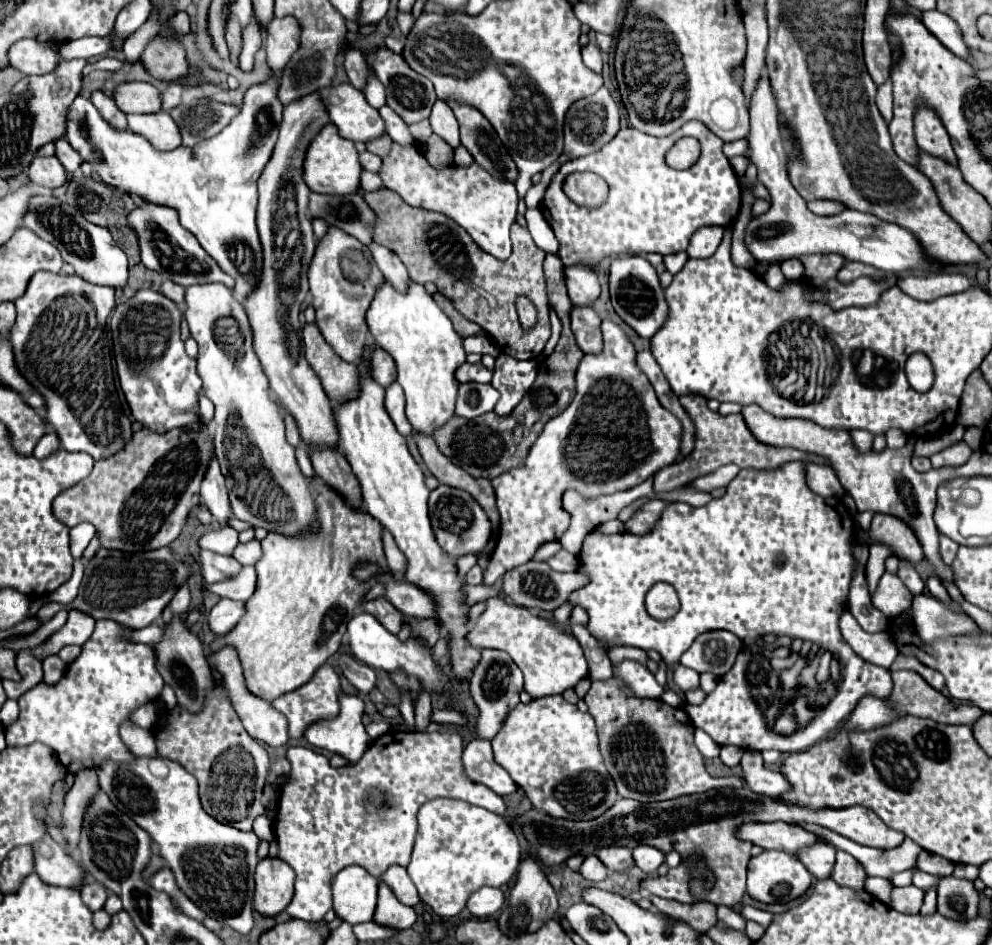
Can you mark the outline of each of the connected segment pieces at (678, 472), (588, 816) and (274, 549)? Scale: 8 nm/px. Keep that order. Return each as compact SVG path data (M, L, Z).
M681 395L679 397L681 405L687 409L687 413L691 415L691 419L695 421L697 427L697 441L695 441L695 449L691 455L687 455L683 461L673 463L665 469L661 469L655 475L655 491L657 493L667 493L673 491L677 487L689 485L691 481L695 481L701 475L713 473L715 469L727 465L727 463L735 463L739 469L777 469L789 461L799 461L805 455L801 451L793 451L793 449L779 449L779 447L765 447L763 443L757 443L757 439L753 439L753 435L749 435L749 429L745 427L743 417L737 415L727 415L721 417L719 413L713 413L707 407L707 399L703 395Z
M561 695L533 699L531 703L519 703L503 721L501 731L491 741L493 759L505 771L509 771L511 779L525 791L535 809L545 811L547 815L559 819L573 821L591 821L603 815L617 799L615 783L605 769L605 763L599 753L595 721L589 713L581 713L575 705L567 703Z
M313 483L313 487L317 491L315 505L317 515L321 519L321 533L309 533L299 537L283 537L277 533L269 533L261 541L263 555L255 565L257 589L245 603L245 615L233 627L233 631L229 631L223 637L217 637L211 643L213 653L223 647L233 647L237 651L247 689L265 701L273 701L293 689L299 689L333 653L337 653L341 639L347 631L347 623L355 615L357 603L371 587L371 583L359 583L351 575L351 571L359 561L377 563L377 559L383 557L383 527L373 517L369 517L369 513L361 509L349 509L345 501L337 493L333 493L325 483Z

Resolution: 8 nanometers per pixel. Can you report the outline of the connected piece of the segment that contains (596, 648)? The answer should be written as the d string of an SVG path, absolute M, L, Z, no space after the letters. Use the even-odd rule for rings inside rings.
M571 625L573 635L577 637L577 641L581 643L589 669L591 669L591 679L609 679L613 675L613 667L611 667L611 659L607 657L605 649L601 647L601 643L591 637L591 633L587 631L587 627L583 625Z

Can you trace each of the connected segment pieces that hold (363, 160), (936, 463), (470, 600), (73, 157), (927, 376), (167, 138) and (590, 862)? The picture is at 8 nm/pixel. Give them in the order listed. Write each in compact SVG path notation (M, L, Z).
M363 151L363 153L359 155L359 163L361 163L363 169L367 169L367 171L371 171L371 173L377 173L377 171L381 169L381 159L379 159L377 155L369 153L369 151Z
M961 441L957 445L947 447L945 451L933 455L931 457L931 465L933 465L933 469L939 469L939 467L961 467L963 463L967 463L971 453L973 453L971 447L965 441Z
M495 583L491 587L485 587L485 585L465 585L463 591L465 591L465 597L467 597L467 605L475 605L479 601L487 601L489 597L499 597L501 595L501 583Z
M66 136L63 139L59 139L59 141L55 141L55 147L57 147L57 159L63 163L63 167L67 171L75 173L81 167L83 159L69 147L69 141L67 141Z
M915 353L907 359L905 373L910 386L918 392L926 392L933 387L935 373L931 367L931 361L923 353Z
M167 111L155 115L127 115L129 129L145 135L153 147L161 151L173 151L181 145L181 133Z
M587 855L585 861L579 867L579 873L592 882L599 882L607 877L607 869L605 865L595 857L595 855Z

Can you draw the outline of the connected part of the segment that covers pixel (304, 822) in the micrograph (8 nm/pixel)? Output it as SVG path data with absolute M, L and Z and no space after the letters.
M391 729L375 739L357 763L347 767L331 767L329 759L307 747L289 747L287 759L291 763L291 779L281 787L279 807L275 815L275 835L279 843L279 859L285 861L297 875L295 897L285 909L289 915L303 921L321 921L331 909L331 877L349 867L361 865L371 875L381 875L391 865L407 867L417 835L417 811L425 801L435 797L457 797L473 805L485 807L493 813L505 815L505 803L487 787L477 787L461 775L463 741L459 733L417 733L405 729Z

